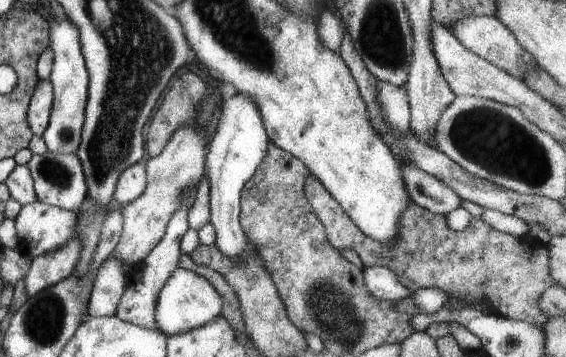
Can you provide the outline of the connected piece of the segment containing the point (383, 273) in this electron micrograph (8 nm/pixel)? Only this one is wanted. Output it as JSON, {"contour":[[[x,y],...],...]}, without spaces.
{"contour":[[[385,267],[364,268],[364,282],[367,293],[379,300],[394,302],[400,298],[409,297],[411,293],[397,280],[397,276]]]}

